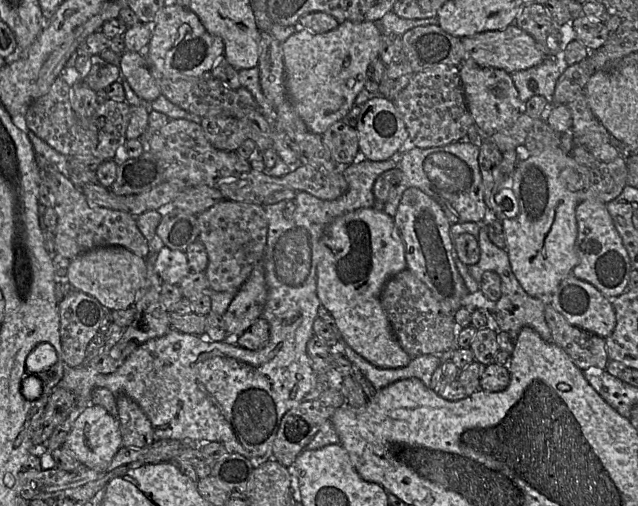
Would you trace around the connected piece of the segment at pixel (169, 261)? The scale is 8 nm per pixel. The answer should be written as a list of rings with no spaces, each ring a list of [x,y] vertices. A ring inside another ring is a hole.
[[[155,236],[149,243],[149,251],[158,252],[155,271],[163,281],[171,285],[179,285],[191,272],[186,253],[179,250],[171,250],[164,246],[161,240]]]

